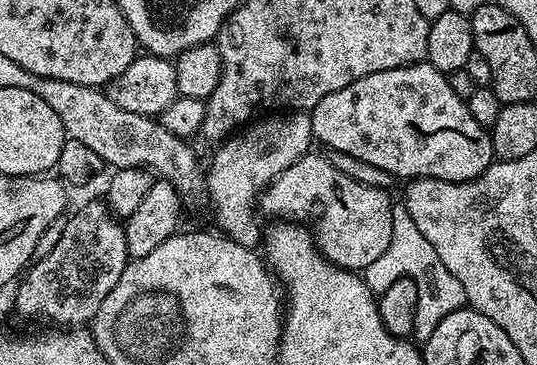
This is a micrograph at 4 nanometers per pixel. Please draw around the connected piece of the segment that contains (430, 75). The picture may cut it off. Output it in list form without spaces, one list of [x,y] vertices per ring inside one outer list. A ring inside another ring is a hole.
[[[427,62],[366,74],[366,78],[358,78],[358,82],[334,90],[334,94],[326,94],[322,102],[312,107],[310,115],[312,135],[319,143],[320,140],[324,143],[325,149],[340,150],[378,166],[379,170],[392,172],[392,156],[404,156],[404,168],[409,177],[433,176],[439,180],[462,182],[478,178],[494,163],[489,129],[474,122],[474,114],[470,114],[465,100],[450,90],[447,75]]]

